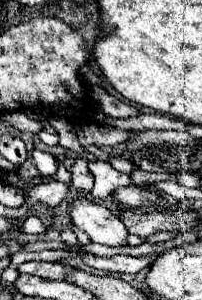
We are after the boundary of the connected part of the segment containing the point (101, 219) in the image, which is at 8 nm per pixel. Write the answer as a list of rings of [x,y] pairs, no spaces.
[[[85,195],[75,197],[69,203],[69,217],[73,225],[83,229],[93,243],[123,247],[127,239],[127,229],[123,221],[113,215],[105,205],[99,205]]]

